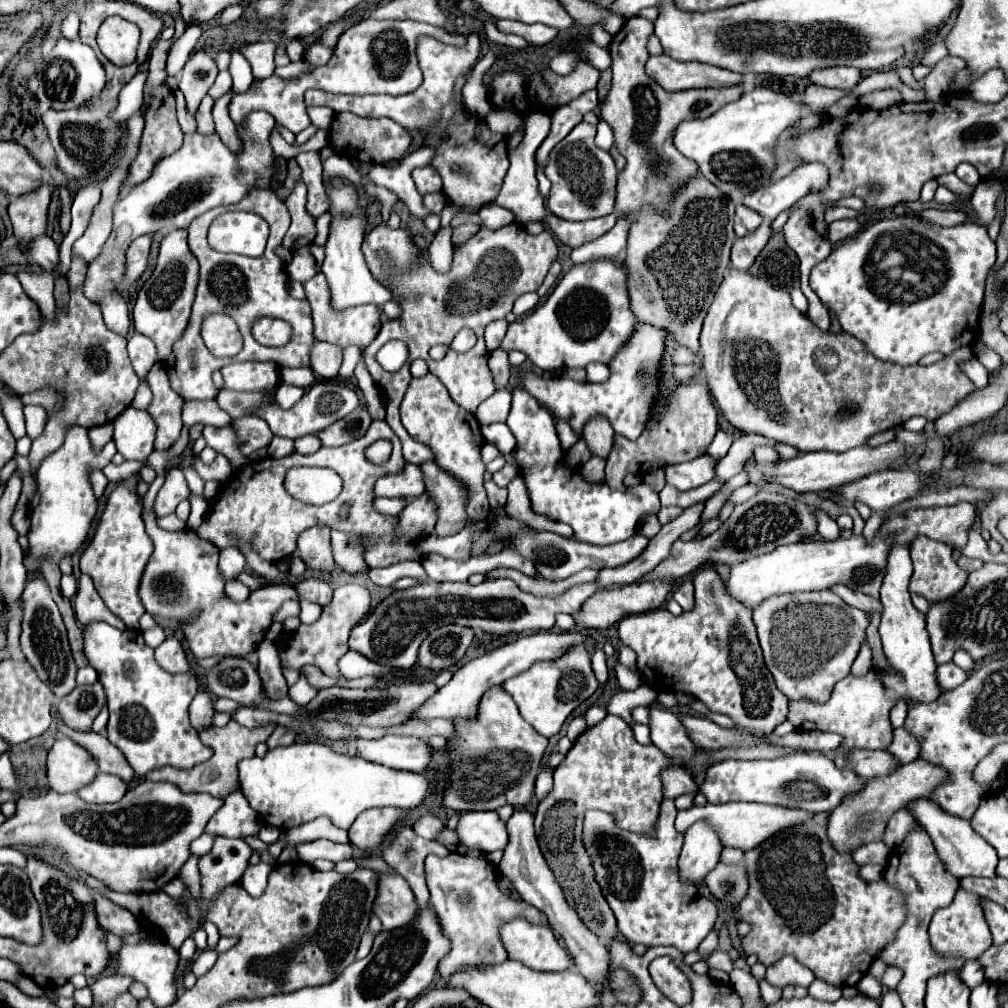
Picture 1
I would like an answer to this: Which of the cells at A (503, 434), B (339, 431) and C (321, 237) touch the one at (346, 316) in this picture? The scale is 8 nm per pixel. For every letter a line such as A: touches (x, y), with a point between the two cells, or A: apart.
A: apart
B: apart
C: apart

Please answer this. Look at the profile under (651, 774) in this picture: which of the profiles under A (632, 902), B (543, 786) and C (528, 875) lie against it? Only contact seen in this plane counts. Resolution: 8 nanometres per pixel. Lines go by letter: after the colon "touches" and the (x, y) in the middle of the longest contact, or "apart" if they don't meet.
A: touches (591, 859)
B: touches (551, 787)
C: touches (560, 888)

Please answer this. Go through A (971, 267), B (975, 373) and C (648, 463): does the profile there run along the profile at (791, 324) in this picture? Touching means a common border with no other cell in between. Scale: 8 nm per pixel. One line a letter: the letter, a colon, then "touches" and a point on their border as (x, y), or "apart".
A: touches (874, 354)
B: touches (965, 373)
C: touches (709, 391)

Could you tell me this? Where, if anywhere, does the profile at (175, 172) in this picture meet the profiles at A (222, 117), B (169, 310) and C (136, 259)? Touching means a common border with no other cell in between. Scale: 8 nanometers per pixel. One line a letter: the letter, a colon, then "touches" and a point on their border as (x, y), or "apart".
A: touches (226, 145)
B: touches (175, 229)
C: touches (128, 248)

